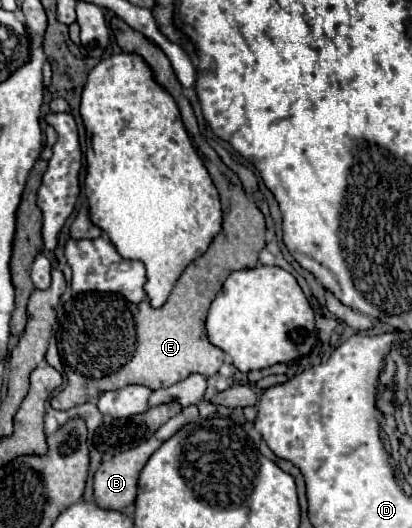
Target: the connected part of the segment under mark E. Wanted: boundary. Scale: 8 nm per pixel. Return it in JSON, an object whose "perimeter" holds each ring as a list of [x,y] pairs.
{"perimeter":[[[117,16],[111,18],[109,26],[121,50],[137,52],[139,56],[143,56],[145,62],[153,68],[155,80],[163,88],[167,88],[169,94],[175,98],[185,128],[193,140],[193,146],[201,156],[201,160],[205,160],[213,184],[219,190],[225,216],[223,216],[223,230],[215,236],[209,250],[185,268],[169,300],[161,308],[151,308],[149,300],[143,300],[141,304],[131,304],[123,296],[109,292],[77,294],[61,306],[57,314],[59,316],[57,346],[69,386],[51,400],[53,408],[57,410],[69,410],[75,404],[87,402],[87,388],[89,390],[93,388],[99,394],[107,390],[125,388],[129,384],[141,384],[141,386],[145,384],[147,388],[157,390],[173,386],[185,380],[185,376],[189,374],[203,374],[203,376],[217,374],[225,360],[225,352],[213,346],[207,338],[205,332],[207,310],[215,294],[221,290],[225,278],[235,270],[255,268],[259,252],[265,246],[265,216],[255,206],[255,202],[251,202],[245,196],[239,176],[221,162],[217,152],[199,134],[193,108],[189,100],[183,96],[183,86],[179,84],[167,56],[161,52],[161,48],[157,48],[153,42],[141,36],[141,32],[133,32],[133,28],[129,28],[121,18]]]}

